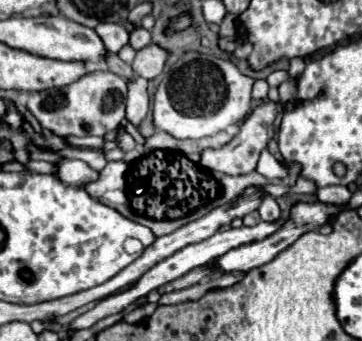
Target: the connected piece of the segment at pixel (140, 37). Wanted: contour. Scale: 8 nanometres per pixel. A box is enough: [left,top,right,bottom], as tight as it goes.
[130,27,152,51]

